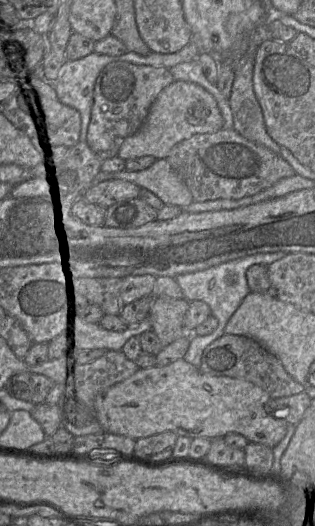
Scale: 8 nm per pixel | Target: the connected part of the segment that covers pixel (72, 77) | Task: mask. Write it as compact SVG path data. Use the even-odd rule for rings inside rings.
M130 51L120 56L96 53L76 59L67 60L56 78L56 90L59 99L75 108L81 115L80 141L87 141L88 126L94 101L96 80L104 67L113 61L128 61L142 65L144 55Z

